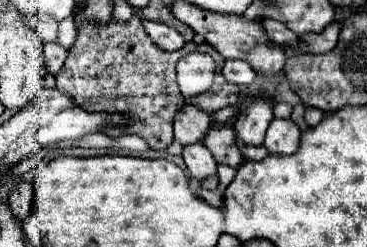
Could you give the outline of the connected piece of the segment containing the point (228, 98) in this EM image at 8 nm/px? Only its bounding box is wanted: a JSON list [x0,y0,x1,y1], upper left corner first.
[192,72,240,116]

